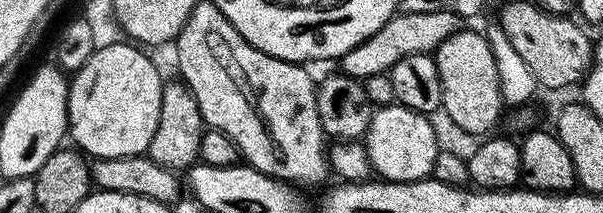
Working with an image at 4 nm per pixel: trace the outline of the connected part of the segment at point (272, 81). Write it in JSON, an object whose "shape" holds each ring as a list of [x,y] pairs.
{"shape":[[[229,21],[221,23],[221,27],[213,27],[221,39],[225,39],[225,47],[231,51],[231,61],[221,63],[225,71],[229,71],[229,79],[233,79],[233,87],[237,87],[237,63],[249,71],[249,79],[253,79],[253,87],[257,87],[257,95],[261,95],[261,111],[265,111],[265,119],[269,119],[269,127],[273,127],[273,135],[277,135],[277,143],[281,143],[281,151],[285,151],[285,163],[289,163],[289,175],[297,175],[297,185],[304,184],[309,175],[330,174],[331,160],[327,150],[327,136],[319,119],[317,108],[317,83],[309,76],[308,66],[283,61],[279,57],[271,57],[255,45],[247,44]]]}

